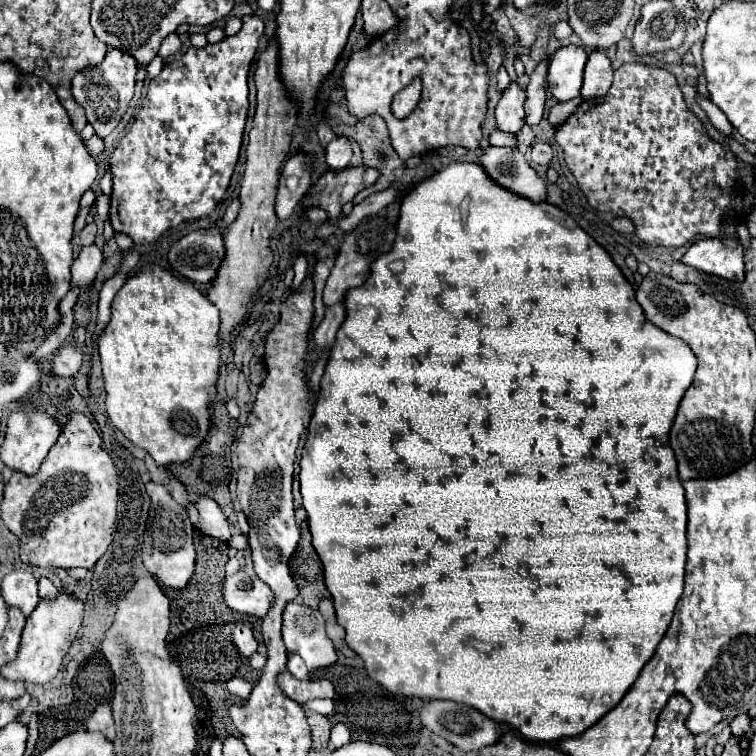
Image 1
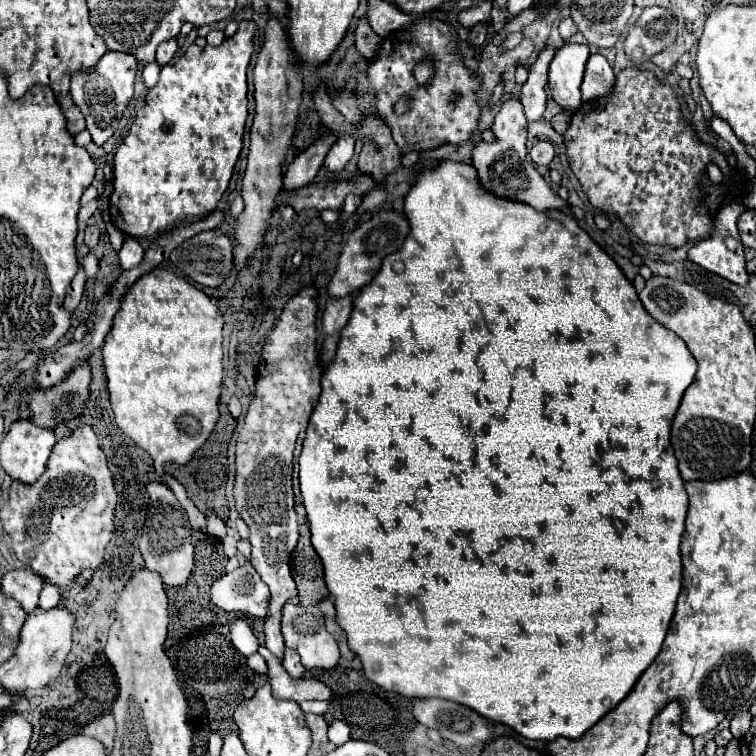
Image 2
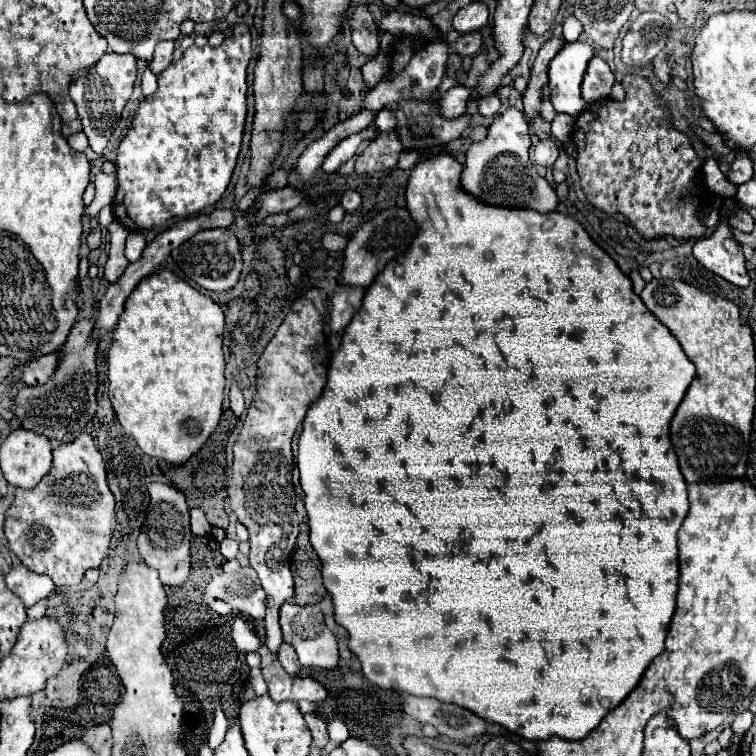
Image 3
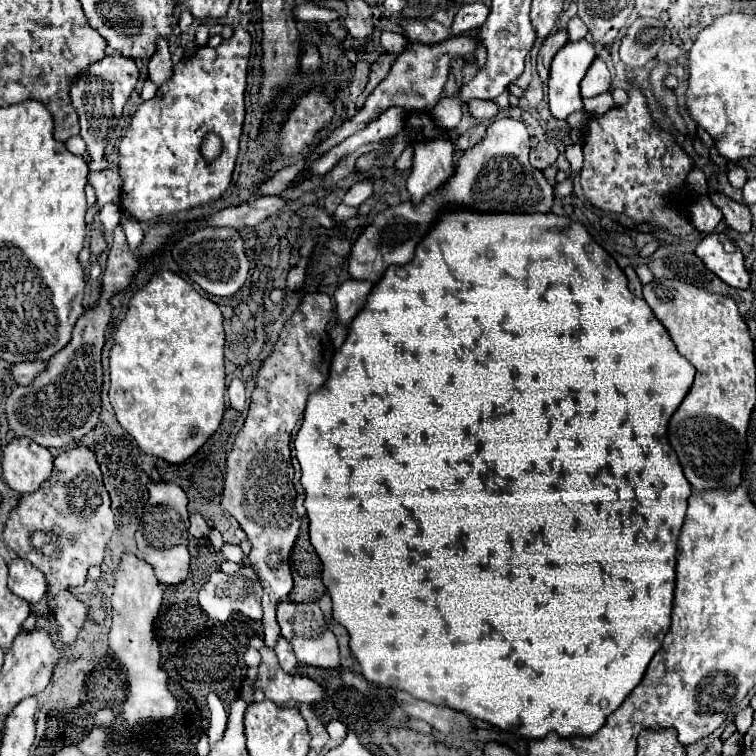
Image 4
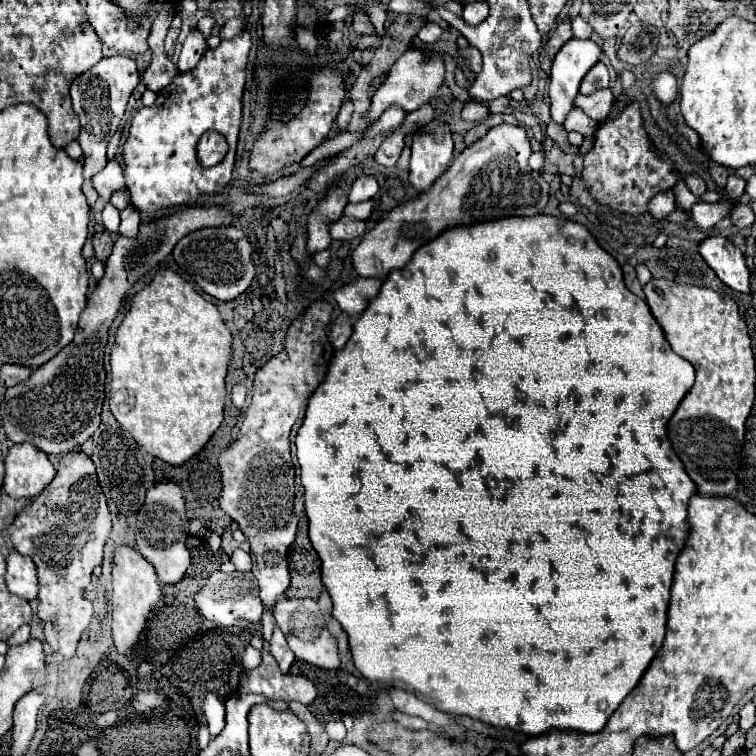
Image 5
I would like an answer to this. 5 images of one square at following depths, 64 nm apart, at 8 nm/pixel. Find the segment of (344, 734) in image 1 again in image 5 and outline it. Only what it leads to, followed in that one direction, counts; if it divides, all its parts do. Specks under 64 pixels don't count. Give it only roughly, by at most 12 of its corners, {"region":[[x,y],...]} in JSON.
{"region":[[328,722],[326,732],[330,740],[342,742],[346,728],[342,722]]}

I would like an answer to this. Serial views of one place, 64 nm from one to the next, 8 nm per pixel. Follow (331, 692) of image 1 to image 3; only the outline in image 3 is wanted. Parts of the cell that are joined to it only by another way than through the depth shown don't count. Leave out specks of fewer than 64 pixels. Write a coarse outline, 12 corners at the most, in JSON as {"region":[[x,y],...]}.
{"region":[[260,646],[262,674],[272,700],[324,702],[326,688],[312,678],[286,674]]}

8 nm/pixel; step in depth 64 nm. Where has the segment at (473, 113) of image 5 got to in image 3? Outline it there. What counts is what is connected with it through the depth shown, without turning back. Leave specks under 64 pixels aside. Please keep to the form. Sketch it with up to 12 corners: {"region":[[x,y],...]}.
{"region":[[498,94],[480,98],[478,112],[496,116],[502,108]]}

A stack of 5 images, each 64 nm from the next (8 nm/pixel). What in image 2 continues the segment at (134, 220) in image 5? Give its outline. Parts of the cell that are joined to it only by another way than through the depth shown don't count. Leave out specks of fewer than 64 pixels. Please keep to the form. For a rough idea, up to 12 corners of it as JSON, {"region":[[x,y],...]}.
{"region":[[136,238],[120,248],[122,270],[132,270],[142,262],[144,248]]}

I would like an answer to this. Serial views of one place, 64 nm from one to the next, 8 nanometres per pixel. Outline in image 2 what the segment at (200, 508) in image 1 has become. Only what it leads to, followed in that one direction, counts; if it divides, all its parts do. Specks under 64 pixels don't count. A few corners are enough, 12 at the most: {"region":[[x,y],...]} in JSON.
{"region":[[206,512],[206,532],[224,538],[228,526],[214,512]]}

